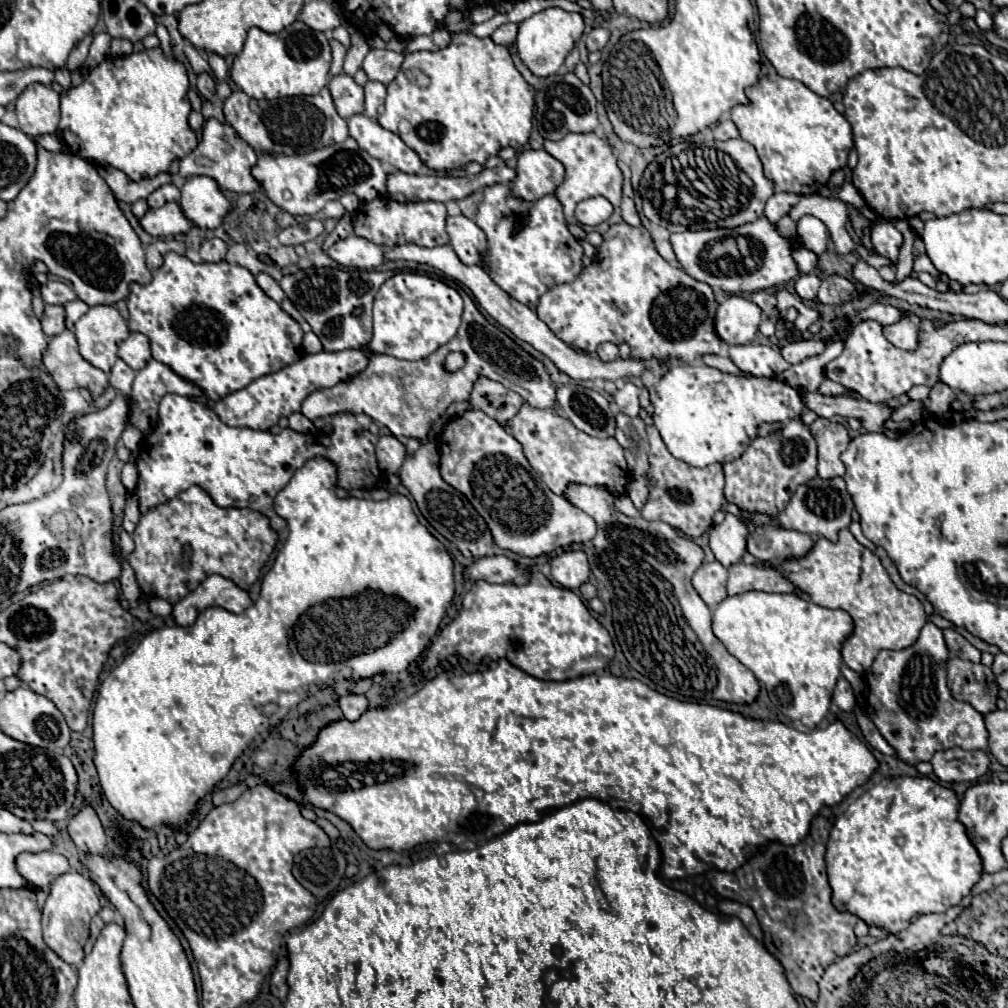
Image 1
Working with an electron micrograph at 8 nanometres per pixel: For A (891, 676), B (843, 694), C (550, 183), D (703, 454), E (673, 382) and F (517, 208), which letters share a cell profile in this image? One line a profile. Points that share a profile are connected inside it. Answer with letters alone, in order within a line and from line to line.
A
B
C
D E
F

